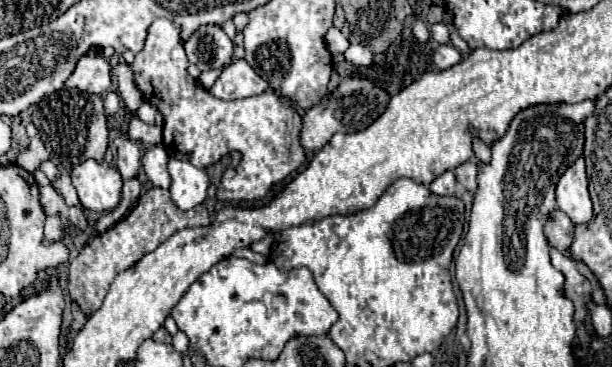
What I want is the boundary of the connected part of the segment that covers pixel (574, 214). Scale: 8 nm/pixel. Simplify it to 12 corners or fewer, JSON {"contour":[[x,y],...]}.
{"contour":[[584,158],[564,172],[556,204],[574,224],[592,220]]}

